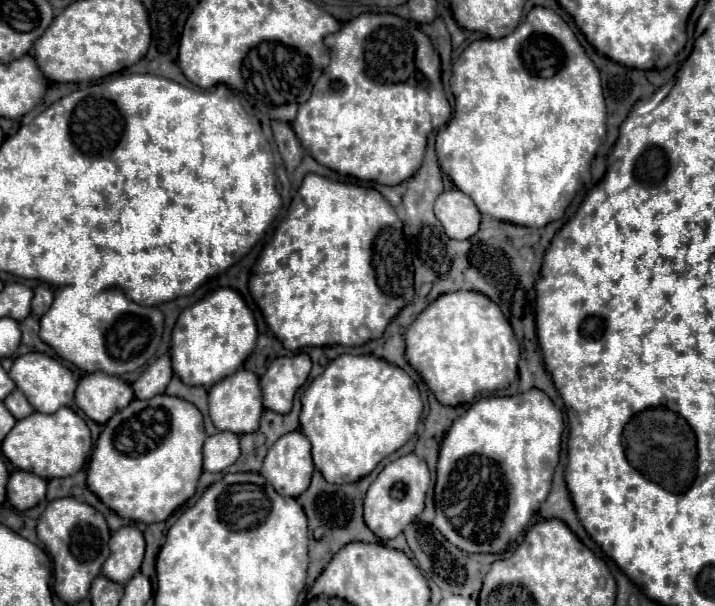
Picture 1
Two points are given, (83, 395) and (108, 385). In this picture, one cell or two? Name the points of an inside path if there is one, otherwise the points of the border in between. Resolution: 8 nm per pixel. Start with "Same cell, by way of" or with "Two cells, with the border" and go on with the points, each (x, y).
Same cell, by way of (93, 386)

